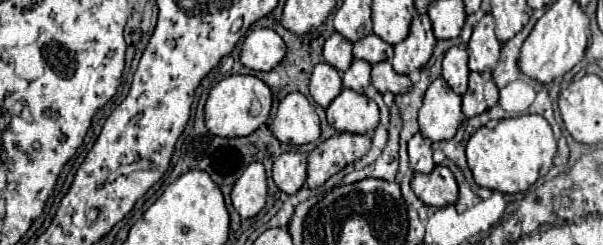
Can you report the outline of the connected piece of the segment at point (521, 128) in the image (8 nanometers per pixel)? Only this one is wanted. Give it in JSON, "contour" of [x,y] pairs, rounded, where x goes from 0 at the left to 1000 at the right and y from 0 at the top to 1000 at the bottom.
{"contour":[[[867,465],[857,482],[828,490],[821,522],[798,514],[774,580],[774,669],[784,702],[791,759],[828,776],[834,792],[871,784],[891,727],[904,718],[917,678],[924,571],[914,514],[900,473]]]}

